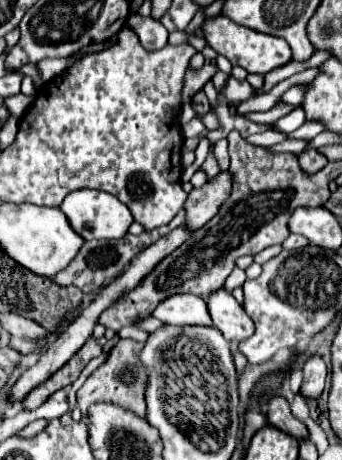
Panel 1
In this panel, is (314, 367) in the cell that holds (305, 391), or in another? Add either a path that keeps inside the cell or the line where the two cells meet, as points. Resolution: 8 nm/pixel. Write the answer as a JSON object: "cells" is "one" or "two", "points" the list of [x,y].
{"cells":"one","points":[[317,382]]}

